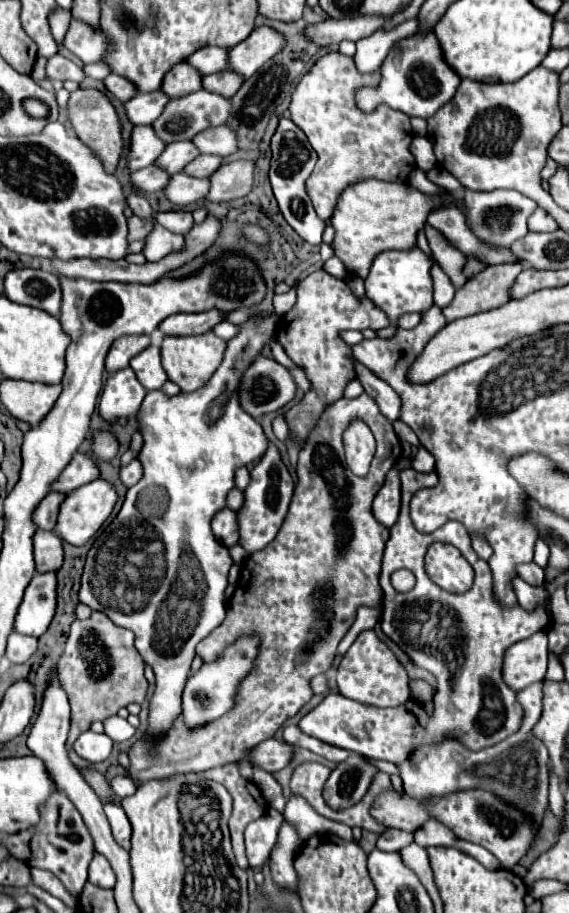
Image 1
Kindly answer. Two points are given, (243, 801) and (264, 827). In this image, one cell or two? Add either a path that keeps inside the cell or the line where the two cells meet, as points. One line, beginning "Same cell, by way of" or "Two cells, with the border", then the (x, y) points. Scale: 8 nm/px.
Two cells, with the border (249, 866), (245, 852), (244, 833), (246, 827), (252, 821), (257, 821), (262, 817), (268, 807)

